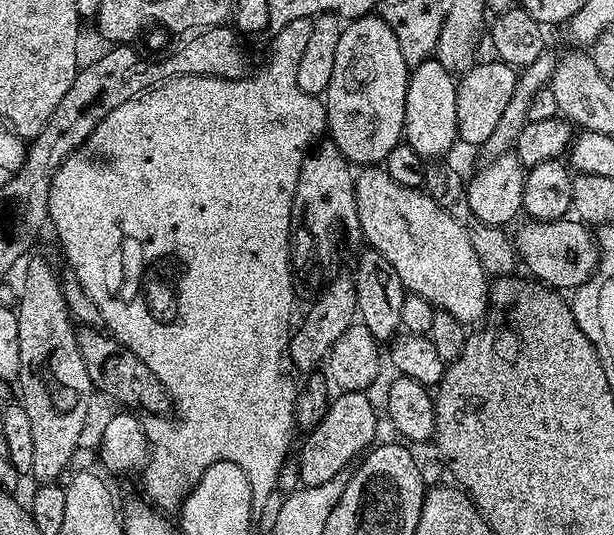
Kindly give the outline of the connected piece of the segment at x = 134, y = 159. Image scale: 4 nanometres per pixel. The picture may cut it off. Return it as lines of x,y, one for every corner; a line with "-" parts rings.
312,17
297,18
293,22
282,25
276,32
279,33
276,34
275,41
271,44
271,61
268,64
261,65
256,72
254,69
250,73
249,78
226,80
225,78
217,78
216,76
178,76
176,80
166,80
165,83
158,84
151,91
143,92
141,95
132,98
129,102
117,106
117,110
113,110
113,114
105,114
105,118
97,126
97,130
93,130
89,141
89,149
91,148
92,154
100,156
103,160
94,160
91,156
83,156
84,154
73,155
64,160
63,165
57,169
55,176
51,180
47,215
50,227
52,229
55,227
55,232
59,235
59,244
63,247
64,254
67,255
67,264
71,267
70,271
75,276
77,282
84,288
85,294
89,294
89,298
97,304
97,309
101,312
101,318
103,319
106,331
114,336
116,340
120,340
126,348
133,350
133,354
137,354
137,358
141,358
141,362
145,362
145,366
149,366
149,370
153,370
153,374
157,374
161,386
165,386
168,396
171,397
173,412
179,415
173,417
172,420
166,420
168,418
166,415
155,414
148,419
151,421
146,421
145,424
149,455
147,465
141,470
143,488
147,491
145,493
146,499
154,507
167,514
178,513
179,509
183,507
183,500
199,485
199,480
205,474
205,470
217,462
233,462
237,466
241,466
245,478
249,478
252,509
256,510
260,508
260,506
264,505
265,498
278,489
279,475
284,464
288,463
289,456
287,456
287,451
290,450
291,439
294,438
295,431
297,431
295,422
297,388
296,385
291,385
290,378
283,373
283,364
285,368
287,345
293,331
293,320
291,324
291,303
294,302
295,296
297,297
296,281
294,279
291,281
291,272
293,273
293,265
291,263
291,211
293,210
293,194
297,190
297,174
301,174
301,162
307,156
307,153
311,151
317,140
317,136
311,133
311,96
309,93
301,90
300,86
297,86
297,64
301,62
305,44
309,41
309,36
313,32

